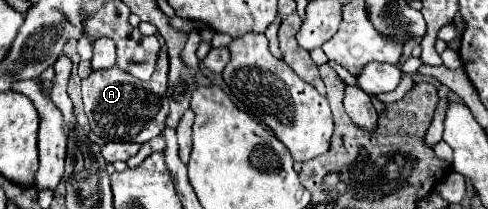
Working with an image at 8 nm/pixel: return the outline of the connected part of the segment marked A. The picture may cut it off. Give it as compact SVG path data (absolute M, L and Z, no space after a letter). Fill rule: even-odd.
M160 51L156 69L150 81L134 79L130 73L120 67L92 71L86 79L82 79L82 99L92 131L106 143L112 141L134 141L138 145L150 141L152 137L162 133L166 115L168 115L168 55Z

